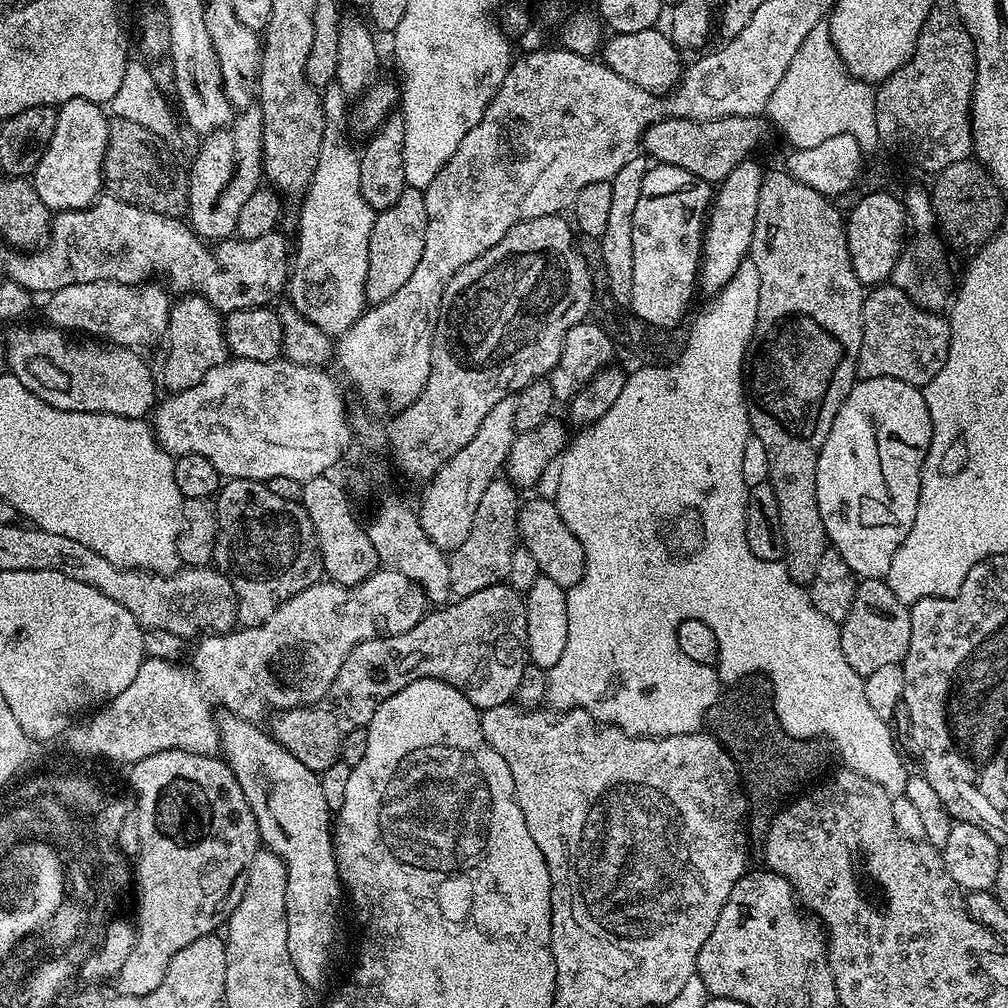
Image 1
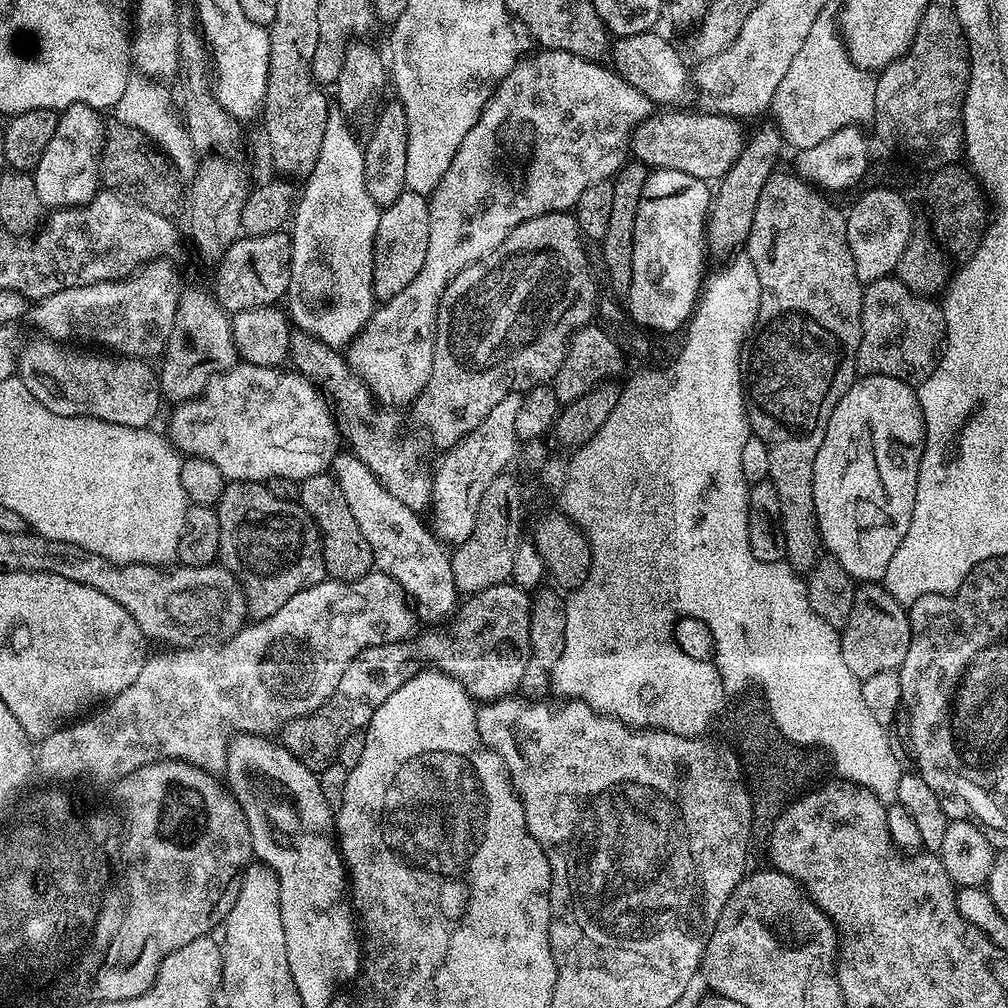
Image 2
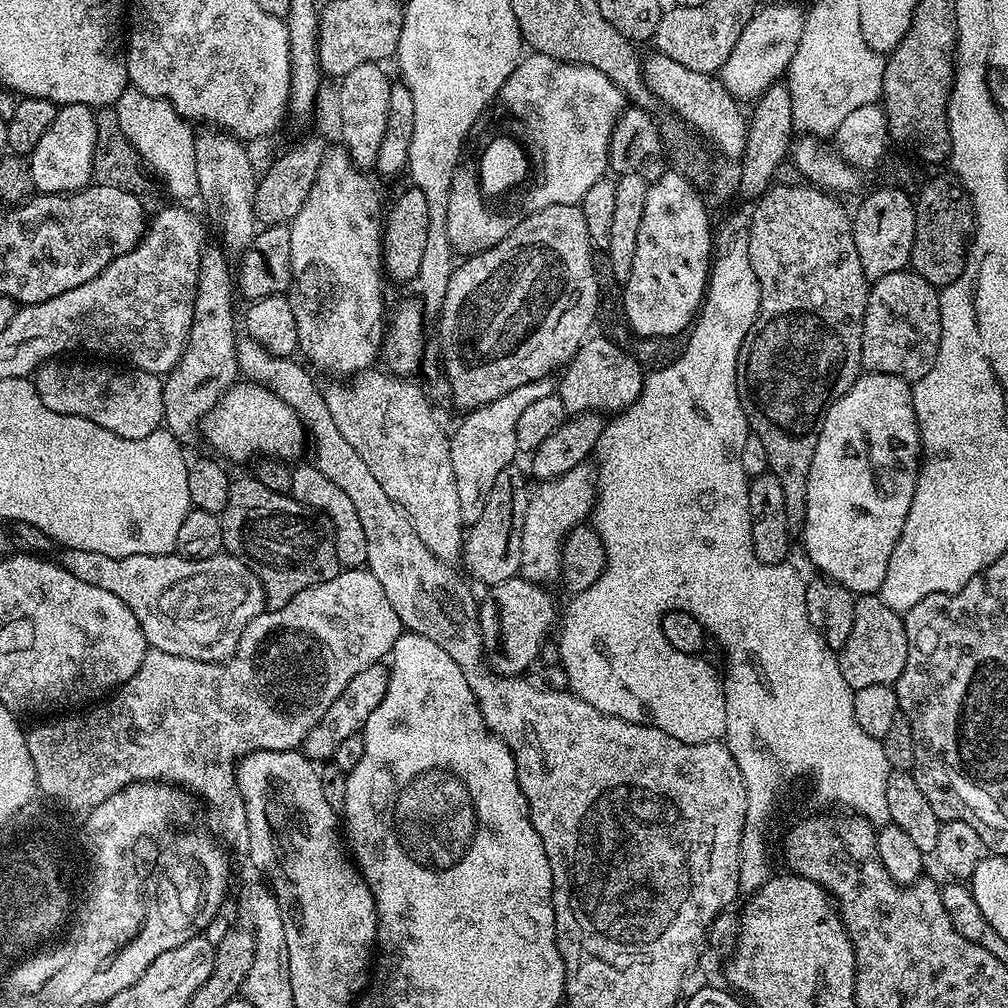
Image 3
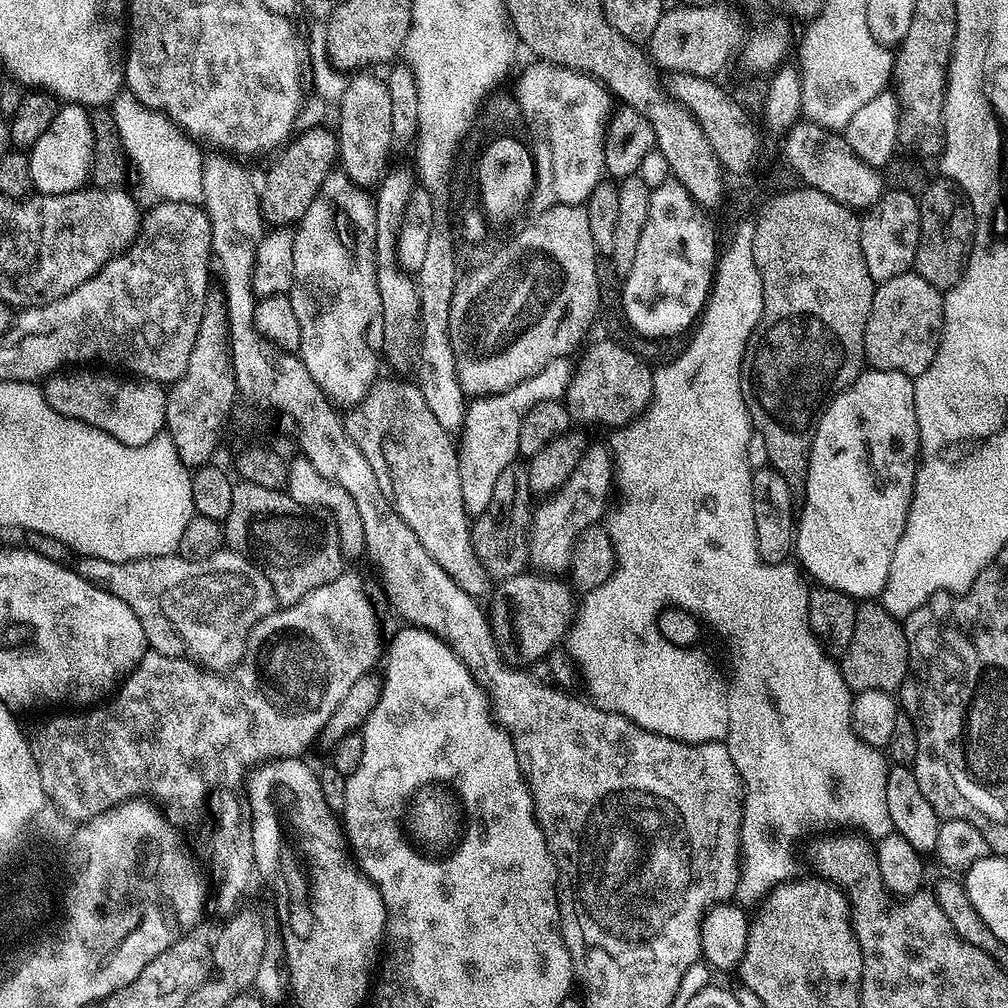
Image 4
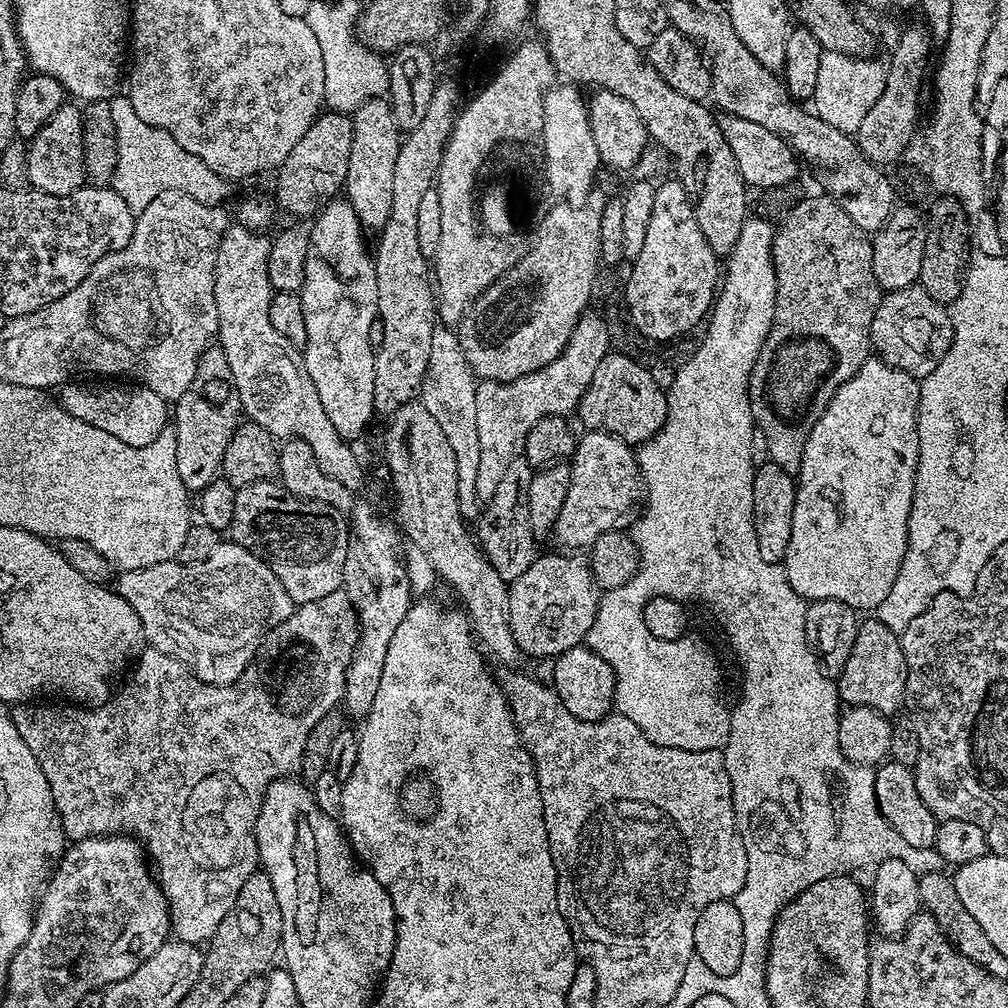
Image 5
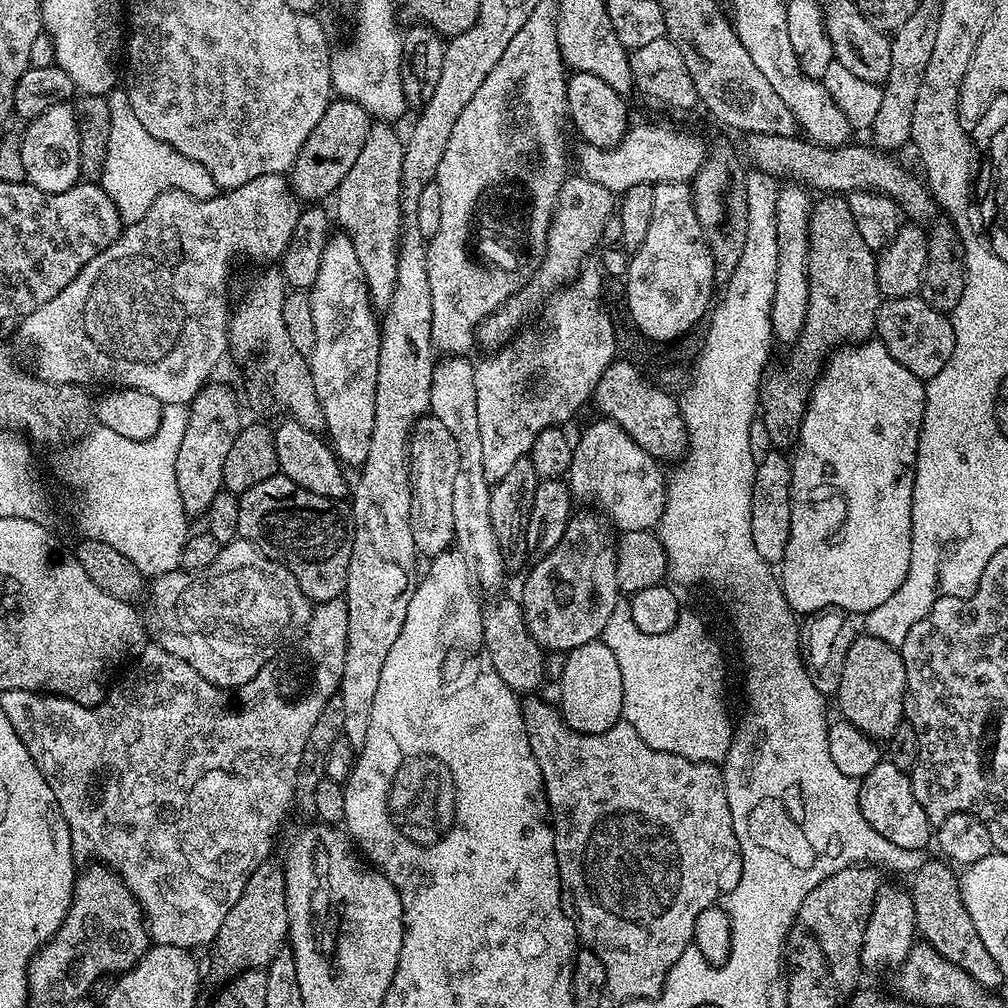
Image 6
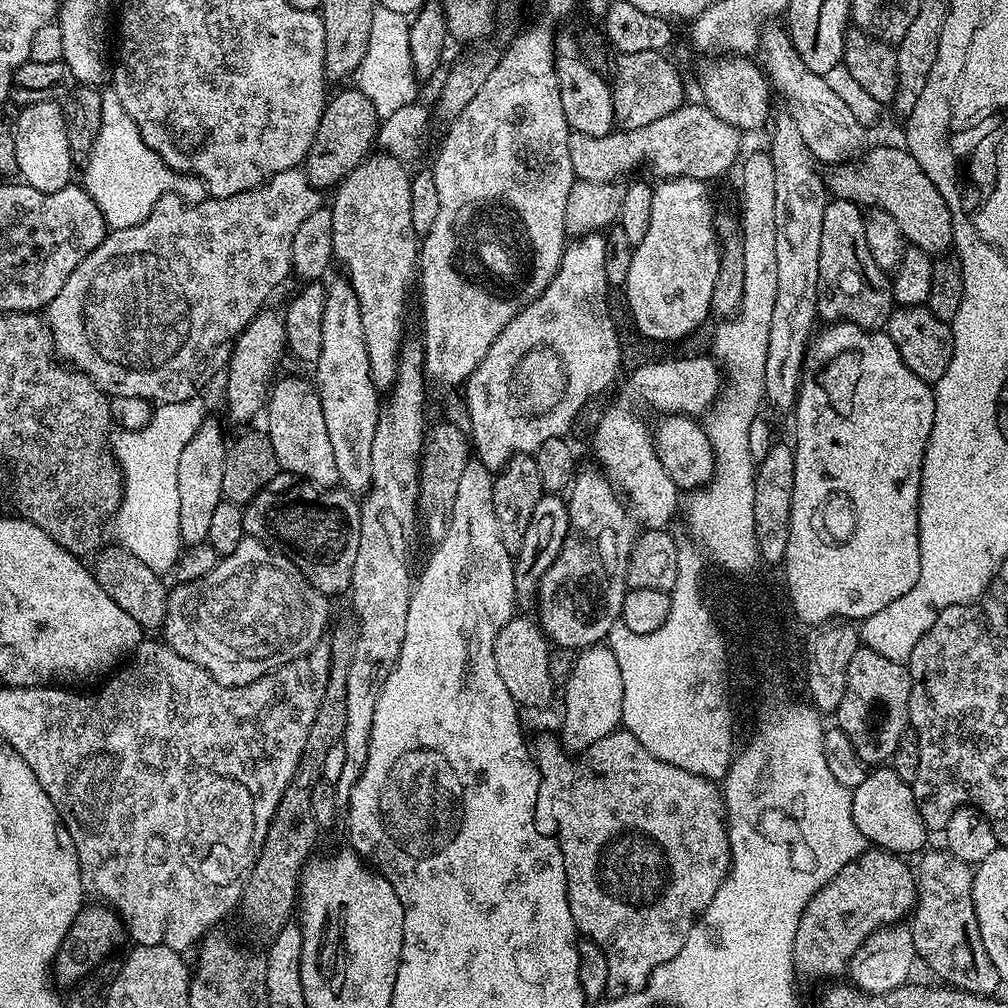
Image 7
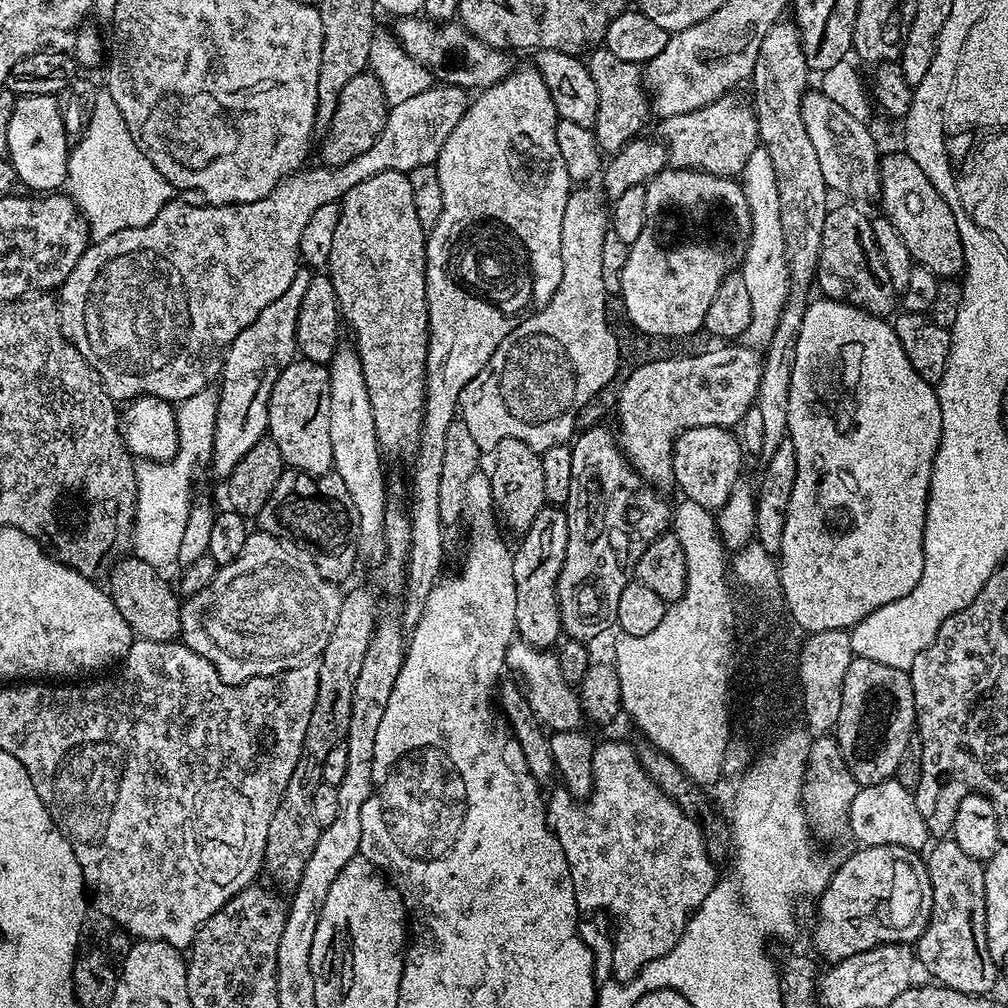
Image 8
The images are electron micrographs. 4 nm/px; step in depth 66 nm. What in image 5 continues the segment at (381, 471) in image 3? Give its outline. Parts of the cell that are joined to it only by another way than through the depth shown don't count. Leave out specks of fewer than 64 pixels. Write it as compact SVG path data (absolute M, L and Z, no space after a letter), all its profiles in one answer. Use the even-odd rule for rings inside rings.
M419 402L404 404L387 420L388 425L384 428L384 460L392 475L396 512L400 515L398 524L403 535L412 539L411 547L422 550L422 554L430 558L437 577L441 581L446 580L460 595L459 603L472 625L475 639L485 649L488 647L504 666L515 665L512 663L521 659L522 653L510 630L508 584L500 577L498 570L490 566L459 512L458 467L453 446L450 446L446 433L431 416L430 410Z

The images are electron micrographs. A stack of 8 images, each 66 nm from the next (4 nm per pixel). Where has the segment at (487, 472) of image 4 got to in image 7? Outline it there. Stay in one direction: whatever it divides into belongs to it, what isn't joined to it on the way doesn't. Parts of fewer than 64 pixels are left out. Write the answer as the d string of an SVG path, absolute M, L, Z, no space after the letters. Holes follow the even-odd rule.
M566 254L562 258L562 262L558 266L558 270L554 274L554 278L550 282L548 288L541 291L537 300L532 300L525 308L518 313L517 316L504 328L502 334L498 338L494 338L494 346L490 346L490 350L486 354L486 358L482 358L482 362L478 362L478 366L473 370L463 385L463 399L468 406L468 420L470 423L470 444L474 449L475 459L480 460L486 470L493 474L500 471L504 467L511 456L517 454L535 454L542 442L550 442L550 438L555 436L564 438L569 434L568 427L576 420L576 415L584 408L584 403L591 396L599 394L603 388L608 388L612 384L612 379L616 376L616 371L621 371L620 363L620 336L618 329L610 318L608 313L608 298L610 295L610 286L606 282L606 255L598 254L598 256L572 256Z

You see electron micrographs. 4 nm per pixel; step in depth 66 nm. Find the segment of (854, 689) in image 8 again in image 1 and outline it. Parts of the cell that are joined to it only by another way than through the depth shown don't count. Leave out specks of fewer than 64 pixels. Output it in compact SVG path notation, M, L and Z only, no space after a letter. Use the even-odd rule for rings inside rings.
M861 579L856 585L850 614L840 624L842 654L859 676L874 674L881 666L894 666L910 650L910 608L883 580Z

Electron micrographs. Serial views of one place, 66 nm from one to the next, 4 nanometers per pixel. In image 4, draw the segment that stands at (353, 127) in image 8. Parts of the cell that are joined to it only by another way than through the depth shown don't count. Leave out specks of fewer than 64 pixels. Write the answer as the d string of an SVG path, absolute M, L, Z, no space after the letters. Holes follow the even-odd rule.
M308 128L300 137L298 136L289 139L279 149L280 157L269 166L268 177L265 178L264 184L262 180L262 211L265 221L272 226L295 225L302 218L302 214L310 210L310 202L314 202L314 198L322 190L322 184L326 182L338 164L340 141L333 129L331 132L328 128Z

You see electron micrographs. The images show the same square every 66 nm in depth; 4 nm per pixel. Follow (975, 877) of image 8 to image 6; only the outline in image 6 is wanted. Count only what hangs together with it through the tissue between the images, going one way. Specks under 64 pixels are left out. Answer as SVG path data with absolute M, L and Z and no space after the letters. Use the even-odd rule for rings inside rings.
M940 858L935 859L925 859L920 869L911 877L910 891L919 939L929 944L938 954L942 954L942 958L954 962L954 966L966 970L966 974L970 974L970 978L977 980L982 987L995 989L995 984L1005 983L1006 977L986 950L986 946L982 946L982 938L978 938L978 929L970 918L970 910L966 910L962 902L960 877L951 863Z

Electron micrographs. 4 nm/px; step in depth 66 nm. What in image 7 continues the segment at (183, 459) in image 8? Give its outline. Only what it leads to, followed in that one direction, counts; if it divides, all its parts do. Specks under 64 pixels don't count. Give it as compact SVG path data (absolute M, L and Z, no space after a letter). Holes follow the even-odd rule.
M200 398L170 402L153 407L146 427L137 432L116 430L110 436L110 451L124 474L124 497L114 517L115 543L161 574L175 569L182 551L178 530L178 458L182 458L186 442L194 438L205 418Z

